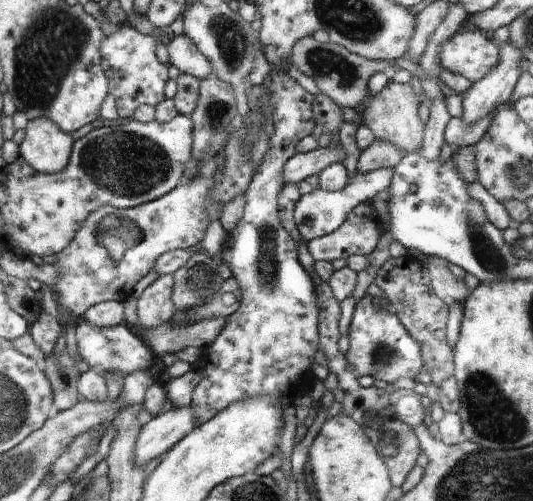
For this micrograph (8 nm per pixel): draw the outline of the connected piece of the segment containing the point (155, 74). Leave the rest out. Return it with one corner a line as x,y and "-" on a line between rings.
126,24
101,40
101,66
109,80
109,94
115,98
121,117
132,118
140,106
157,106
166,98
163,90
169,79
168,66
159,62
155,53
161,42
165,42
163,34
145,35

